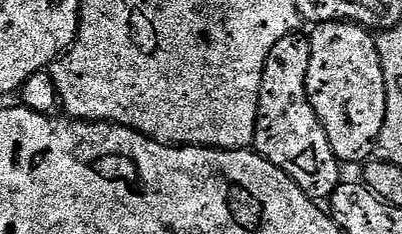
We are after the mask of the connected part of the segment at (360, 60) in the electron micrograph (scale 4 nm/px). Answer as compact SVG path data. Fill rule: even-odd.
M345 21L320 23L313 30L310 56L305 60L310 104L328 133L335 157L343 164L365 164L375 154L386 116L386 82L375 36Z

